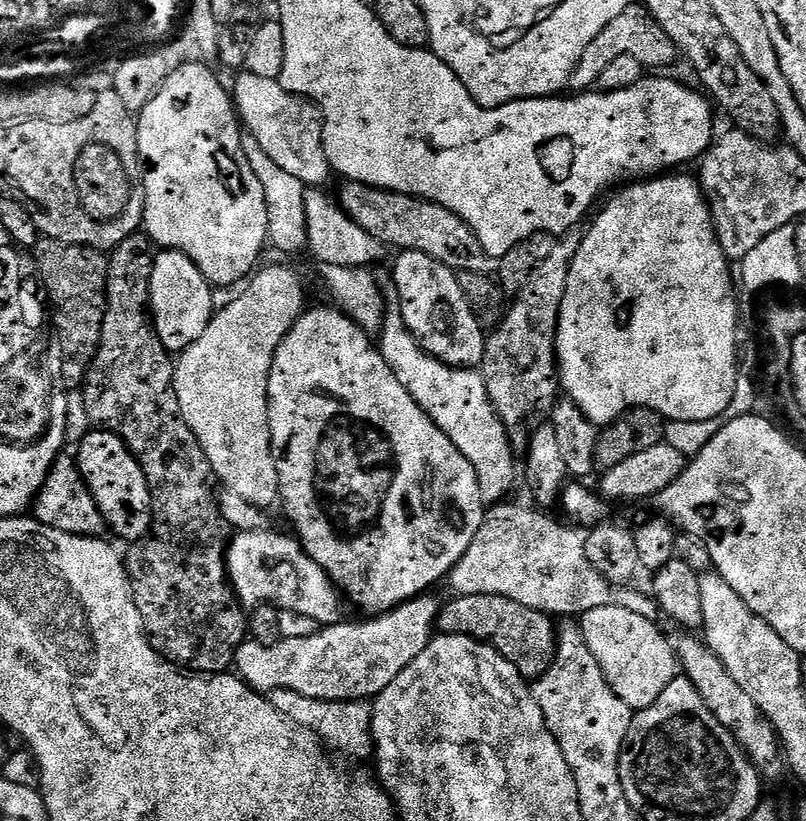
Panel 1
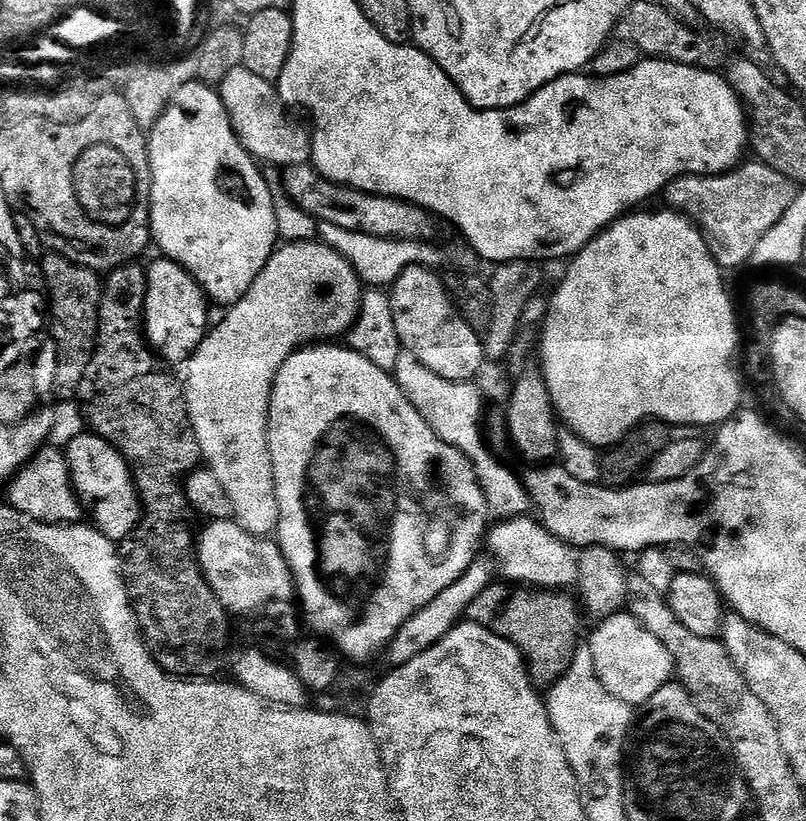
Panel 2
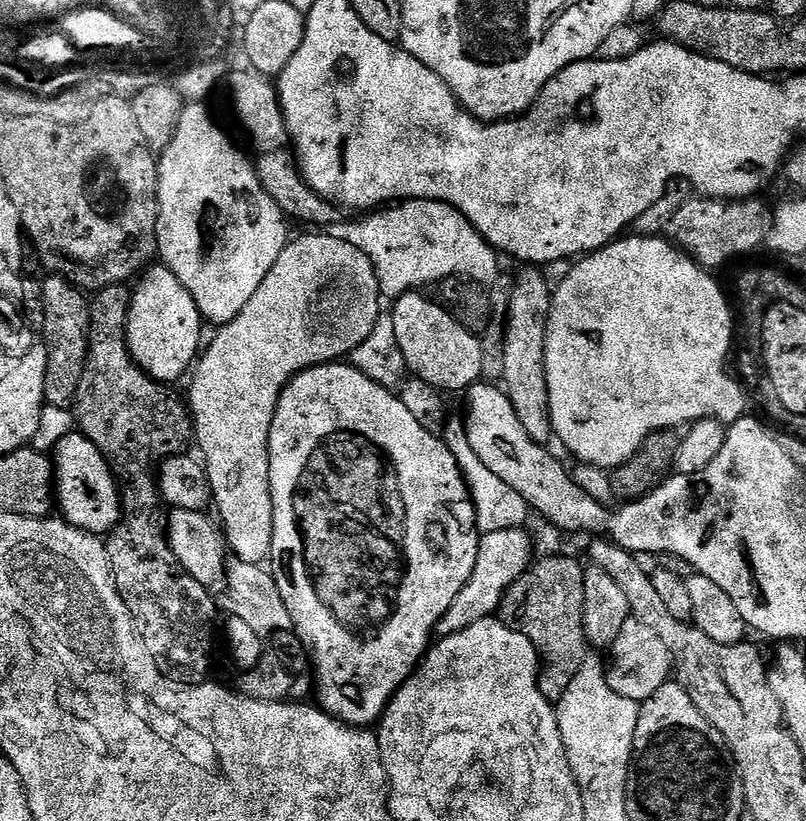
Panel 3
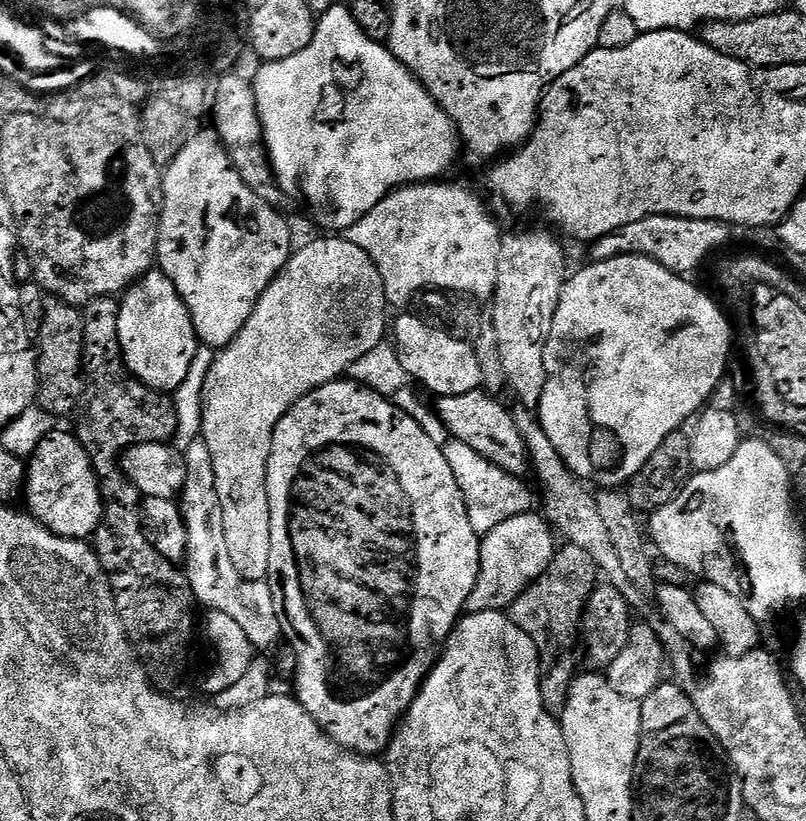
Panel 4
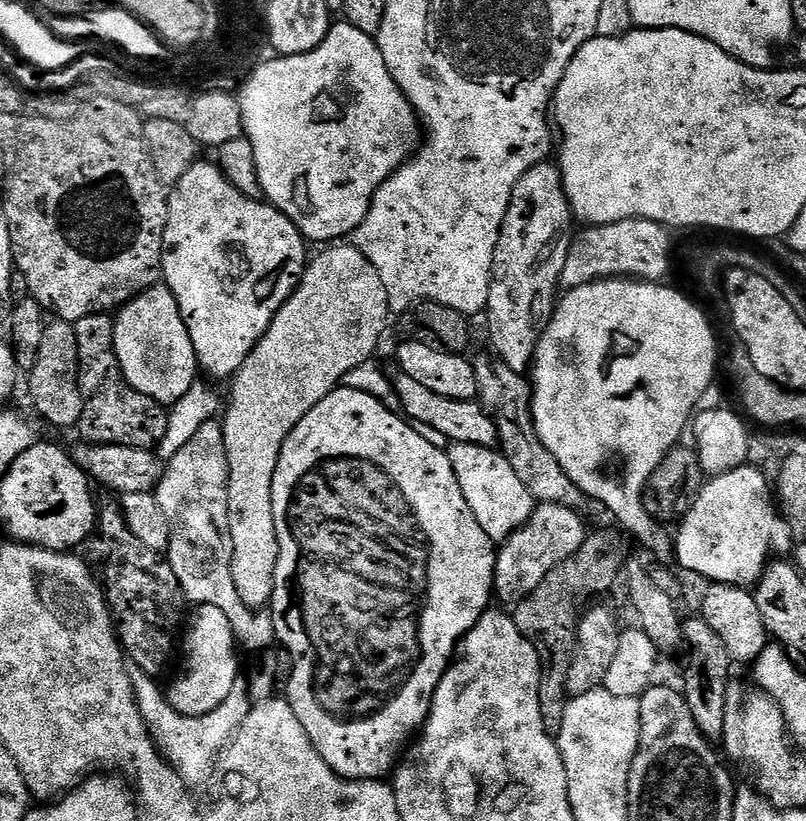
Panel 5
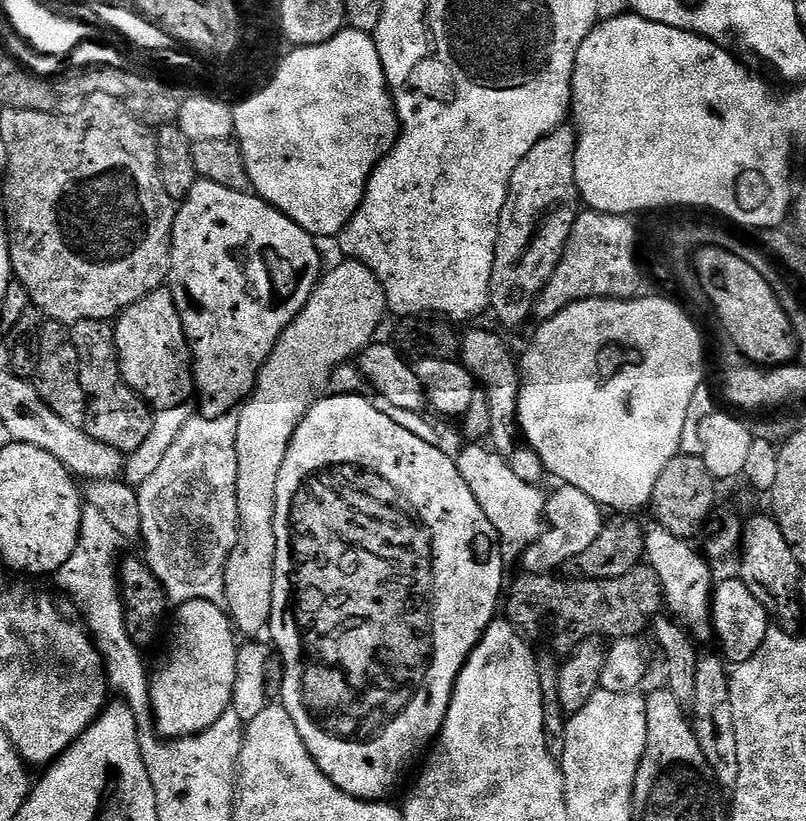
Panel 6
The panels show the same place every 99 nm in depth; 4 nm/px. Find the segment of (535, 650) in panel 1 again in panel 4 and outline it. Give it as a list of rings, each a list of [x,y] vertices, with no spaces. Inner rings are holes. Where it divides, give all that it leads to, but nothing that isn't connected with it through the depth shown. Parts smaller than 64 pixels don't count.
[[[565,543],[557,551],[556,557],[550,562],[550,566],[537,578],[533,584],[528,585],[527,590],[513,602],[506,614],[528,635],[534,642],[534,646],[540,651],[540,689],[542,690],[542,702],[550,715],[559,717],[564,713],[566,702],[570,698],[570,690],[576,681],[578,669],[576,669],[576,656],[572,651],[577,651],[582,640],[582,621],[584,608],[588,605],[590,594],[598,583],[598,573],[594,558],[586,554],[586,550],[578,550],[578,546]]]

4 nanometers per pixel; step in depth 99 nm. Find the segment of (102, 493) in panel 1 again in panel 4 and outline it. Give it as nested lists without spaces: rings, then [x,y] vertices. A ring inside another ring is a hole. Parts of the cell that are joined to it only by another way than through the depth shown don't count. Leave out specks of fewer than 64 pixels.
[[[53,430],[27,461],[22,496],[28,499],[27,515],[44,525],[46,530],[55,536],[87,541],[95,537],[96,527],[104,519],[102,484],[84,443],[79,436],[68,432]]]

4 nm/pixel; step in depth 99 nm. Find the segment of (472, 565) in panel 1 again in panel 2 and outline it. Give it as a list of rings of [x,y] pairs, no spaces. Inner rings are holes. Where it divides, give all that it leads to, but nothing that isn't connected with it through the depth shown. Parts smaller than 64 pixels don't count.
[[[531,515],[515,516],[513,520],[497,523],[487,533],[486,548],[492,551],[491,559],[498,565],[499,575],[501,572],[505,581],[537,590],[572,590],[577,587],[580,578],[577,553],[554,538],[543,523]]]

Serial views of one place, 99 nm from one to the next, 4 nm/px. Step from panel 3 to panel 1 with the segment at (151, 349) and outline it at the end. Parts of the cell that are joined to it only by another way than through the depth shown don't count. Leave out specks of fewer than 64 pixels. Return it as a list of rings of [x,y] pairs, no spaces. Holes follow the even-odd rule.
[[[160,250],[155,253],[154,274],[150,282],[152,298],[152,325],[156,328],[158,338],[162,338],[162,346],[173,354],[179,354],[194,346],[202,334],[206,334],[206,326],[210,326],[214,315],[212,308],[213,285],[186,258],[186,254],[171,250]]]

